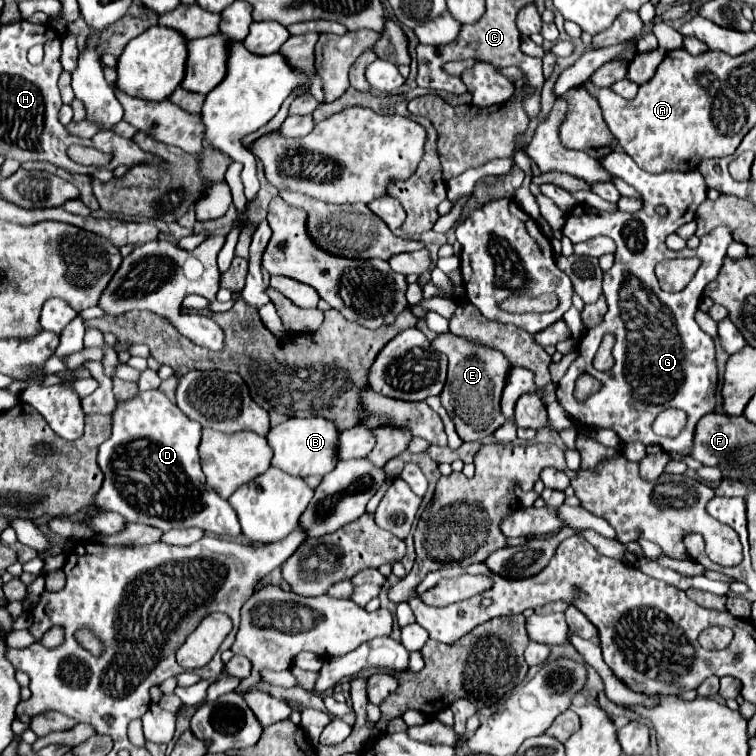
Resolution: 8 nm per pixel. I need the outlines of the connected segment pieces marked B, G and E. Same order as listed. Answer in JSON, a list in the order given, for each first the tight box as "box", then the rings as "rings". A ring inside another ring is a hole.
[{"box":[267,416,337,476],"rings":[[[309,416],[309,418],[289,418],[283,424],[277,424],[269,430],[267,442],[273,448],[271,466],[295,474],[295,476],[325,476],[337,464],[337,428],[327,418]]]},{"box":[557,152,733,454],"rings":[[[611,152],[607,154],[601,164],[615,172],[617,178],[625,180],[629,186],[633,186],[639,194],[641,194],[641,200],[643,200],[643,208],[639,212],[633,212],[633,214],[627,214],[627,212],[601,212],[589,204],[577,204],[571,212],[569,212],[569,218],[567,218],[567,224],[563,226],[563,234],[567,234],[571,238],[573,244],[577,242],[584,242],[596,236],[609,236],[615,240],[617,244],[617,250],[615,250],[615,266],[607,272],[607,276],[603,278],[603,294],[607,298],[607,304],[609,304],[609,310],[605,314],[605,320],[603,324],[599,326],[593,326],[589,328],[583,338],[579,340],[579,358],[569,366],[567,374],[559,380],[559,386],[557,386],[557,400],[559,404],[579,422],[579,424],[595,424],[595,426],[601,426],[601,428],[611,428],[625,444],[627,442],[641,442],[645,446],[649,444],[659,444],[665,452],[681,452],[681,454],[689,454],[689,448],[691,448],[691,440],[693,440],[693,430],[695,430],[695,424],[697,420],[703,416],[703,414],[709,414],[713,412],[715,408],[715,388],[717,388],[717,366],[715,366],[715,346],[713,346],[713,340],[711,336],[707,336],[699,326],[697,322],[693,320],[697,308],[699,308],[699,300],[701,300],[701,294],[703,294],[703,288],[717,278],[721,266],[723,266],[723,260],[727,256],[727,248],[729,244],[733,242],[731,238],[731,230],[727,228],[717,228],[713,232],[709,232],[707,236],[703,236],[703,242],[699,244],[699,248],[695,250],[679,250],[679,252],[673,252],[669,248],[665,248],[665,238],[669,234],[673,234],[679,226],[687,224],[689,220],[693,220],[695,216],[695,210],[697,206],[707,200],[707,186],[705,186],[705,180],[703,176],[699,174],[699,170],[689,170],[689,172],[661,172],[661,174],[647,174],[645,170],[641,170],[625,152]],[[659,204],[665,204],[669,208],[669,214],[667,218],[659,218],[655,208]],[[689,256],[695,256],[701,260],[701,266],[697,270],[697,274],[693,276],[693,280],[681,290],[681,292],[663,292],[661,286],[659,286],[659,280],[655,276],[655,264],[661,262],[661,260],[669,260],[669,258],[689,258]],[[605,332],[615,332],[615,366],[607,372],[599,372],[593,368],[593,358],[595,358],[595,352],[601,344],[601,338]],[[579,374],[591,374],[591,376],[597,376],[597,380],[603,384],[603,388],[593,394],[587,402],[579,404],[575,402],[573,398],[573,388],[575,388],[575,378]],[[667,408],[679,408],[687,414],[687,424],[683,428],[683,432],[677,436],[677,438],[661,438],[661,436],[655,436],[655,432],[651,430],[651,422],[653,418],[661,412],[661,410],[667,410]]]},{"box":[433,334,509,442],"rings":[[[441,334],[433,340],[435,350],[443,352],[449,358],[449,374],[445,388],[441,392],[441,402],[455,422],[455,430],[463,442],[481,440],[493,434],[499,426],[507,422],[507,418],[499,412],[501,390],[505,386],[505,376],[509,370],[509,362],[497,350],[483,348],[479,344],[471,344],[455,334]]]}]

